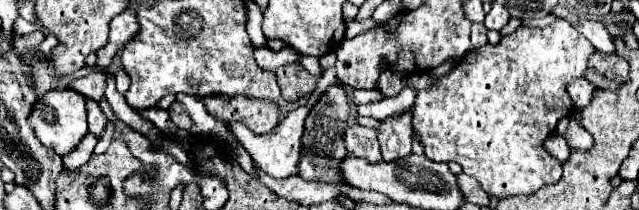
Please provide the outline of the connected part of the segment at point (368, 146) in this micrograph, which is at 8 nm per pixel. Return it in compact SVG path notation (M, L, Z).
M351 125L345 131L345 145L347 145L349 155L353 155L353 157L363 157L371 163L383 161L375 129L361 127L361 125Z

